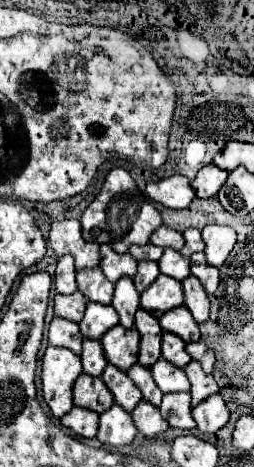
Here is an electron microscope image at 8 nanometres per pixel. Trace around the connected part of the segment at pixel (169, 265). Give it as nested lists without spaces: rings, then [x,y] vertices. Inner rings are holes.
[[[167,248],[163,252],[163,258],[159,260],[159,270],[175,280],[185,280],[191,274],[191,260],[183,258],[173,248]]]

